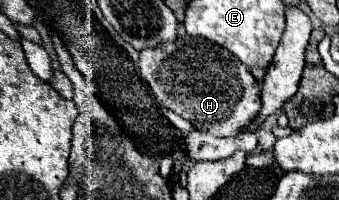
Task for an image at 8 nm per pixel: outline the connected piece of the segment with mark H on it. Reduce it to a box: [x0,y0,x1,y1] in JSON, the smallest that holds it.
[138,32,260,136]

